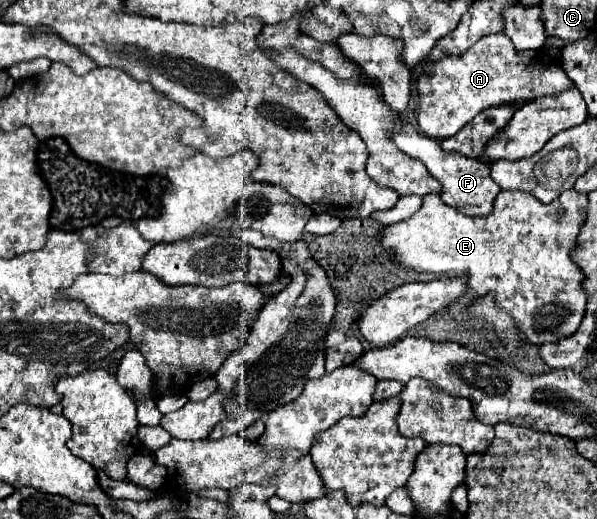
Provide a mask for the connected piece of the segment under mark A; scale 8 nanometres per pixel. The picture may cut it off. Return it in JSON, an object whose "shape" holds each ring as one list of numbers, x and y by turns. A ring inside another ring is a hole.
{"shape":[[504,33,484,35,480,41,476,41,470,49,466,49,464,55,444,55,438,61,430,61,428,57,418,61,418,67,424,69,424,73,416,79,416,91,418,91,418,127,424,135,432,139,446,139,456,135,466,123,470,123,476,113,484,111,484,107,496,107,500,103,524,103,542,95,558,95,560,91,566,91,574,87,574,83,568,79,562,65,544,55,542,51,516,51,512,41]]}

